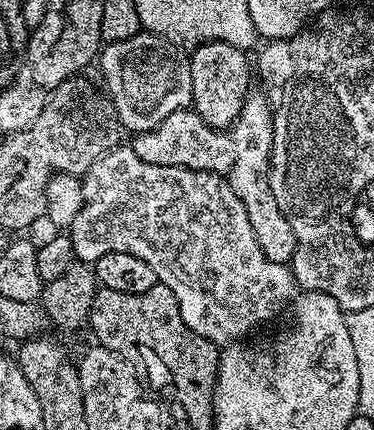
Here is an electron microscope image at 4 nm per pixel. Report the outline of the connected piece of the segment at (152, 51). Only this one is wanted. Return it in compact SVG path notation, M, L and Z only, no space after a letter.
M143 31L132 35L132 39L103 44L96 58L97 65L102 72L101 84L116 107L118 120L123 130L131 134L152 131L164 123L172 111L191 108L194 96L187 54L155 33Z

